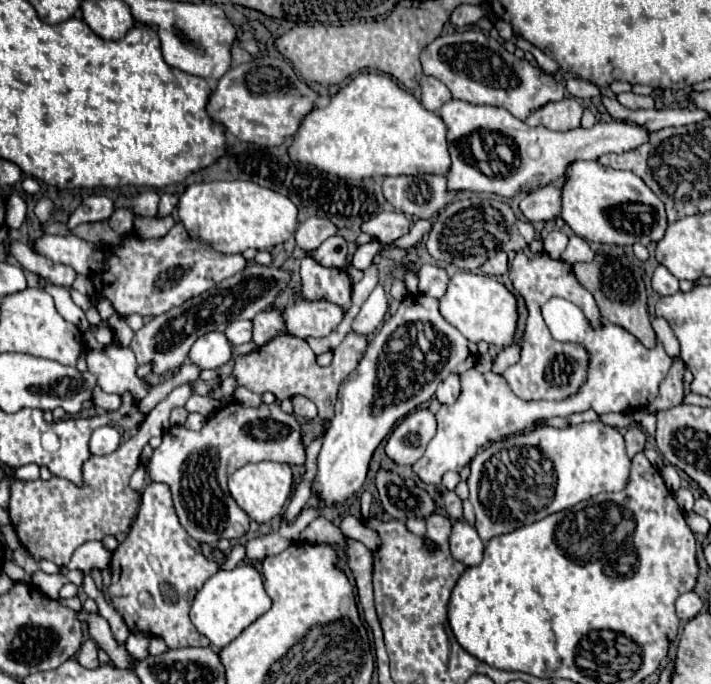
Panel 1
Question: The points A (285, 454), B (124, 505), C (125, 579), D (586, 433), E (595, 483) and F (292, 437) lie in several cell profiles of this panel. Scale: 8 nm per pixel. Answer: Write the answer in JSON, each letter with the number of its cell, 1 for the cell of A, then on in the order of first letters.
{"A":1,"B":2,"C":3,"D":4,"E":4,"F":1}

